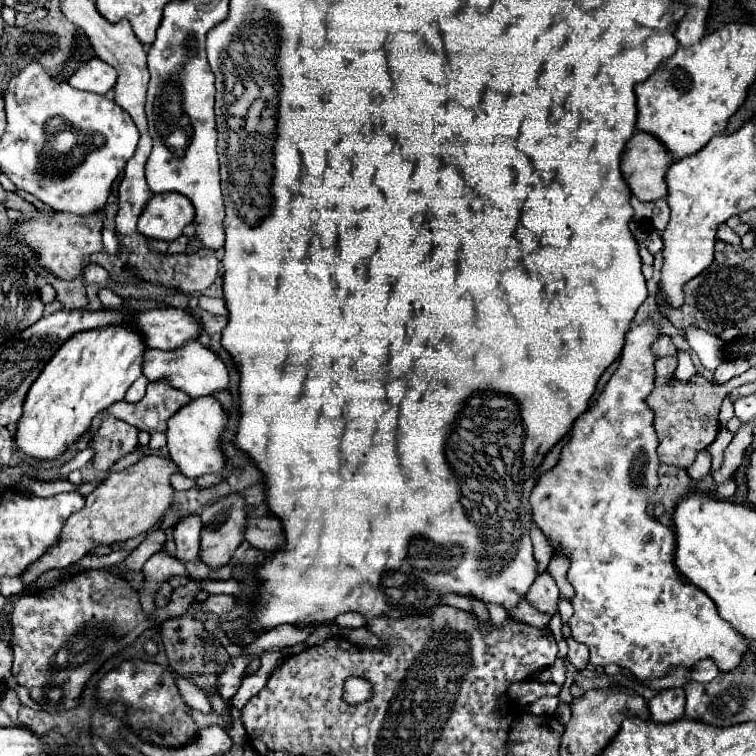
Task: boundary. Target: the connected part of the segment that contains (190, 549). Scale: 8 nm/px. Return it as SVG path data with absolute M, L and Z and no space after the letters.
M188 515L180 519L180 523L174 527L176 557L182 563L200 561L200 531L202 531L202 521L198 515Z

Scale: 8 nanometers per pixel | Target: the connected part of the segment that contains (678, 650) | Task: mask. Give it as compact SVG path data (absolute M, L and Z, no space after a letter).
M646 321L642 325L634 325L630 327L630 331L626 333L626 345L622 349L622 357L620 357L620 365L616 369L616 373L610 377L610 381L606 383L602 395L598 397L596 405L592 409L588 409L584 415L580 415L574 423L574 429L572 429L572 437L570 441L564 445L562 449L562 455L560 455L560 461L554 469L550 469L548 473L544 473L532 495L530 495L530 505L532 505L532 515L534 515L534 521L536 525L546 533L546 537L552 541L552 547L556 549L562 549L570 559L572 559L572 565L570 565L570 571L568 571L568 581L570 585L574 587L576 595L572 599L572 605L574 605L574 615L570 617L568 625L570 625L570 631L572 631L572 637L584 645L588 645L590 649L590 663L592 665L610 665L610 663L616 663L620 667L626 667L630 669L640 681L642 679L648 679L648 677L658 677L658 675L666 675L672 667L676 665L684 665L684 667L692 667L696 661L704 659L704 657L712 657L716 661L716 665L720 667L720 671L728 671L728 669L734 669L736 663L740 663L740 657L750 649L746 639L736 631L732 629L732 625L728 625L716 611L716 605L712 603L712 599L702 591L698 589L696 585L688 583L676 569L674 565L674 531L666 525L662 525L660 521L656 521L654 517L650 517L646 513L646 505L658 485L658 457L656 457L656 433L652 429L652 411L644 405L644 397L648 397L648 393L652 391L652 385L654 385L654 353L650 351L652 343L656 341L656 337L660 335L660 331L656 329L656 325L652 321Z

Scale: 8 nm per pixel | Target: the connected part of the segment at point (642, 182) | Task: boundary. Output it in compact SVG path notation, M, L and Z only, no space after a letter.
M636 131L634 137L628 141L626 151L622 153L622 173L628 181L628 187L634 197L640 201L658 201L668 197L668 185L666 185L666 173L674 159L670 157L670 151L662 145L660 139L654 135L648 135L644 131Z

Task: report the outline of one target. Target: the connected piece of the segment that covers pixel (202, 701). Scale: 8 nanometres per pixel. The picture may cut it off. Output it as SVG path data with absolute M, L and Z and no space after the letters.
M176 677L174 681L176 681L176 687L180 689L180 695L182 695L182 699L184 699L184 703L186 703L188 707L198 709L198 711L202 711L202 713L210 713L210 711L212 711L210 701L206 699L206 695L204 695L196 685L192 685L190 681L186 681L186 679L182 679L182 677Z

